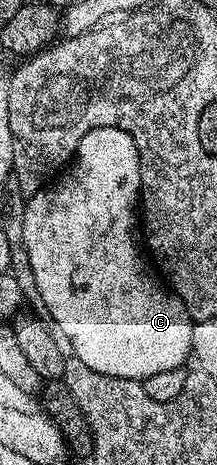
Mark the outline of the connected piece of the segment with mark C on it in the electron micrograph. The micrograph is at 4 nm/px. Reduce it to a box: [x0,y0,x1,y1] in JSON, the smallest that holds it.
[24,127,193,381]

